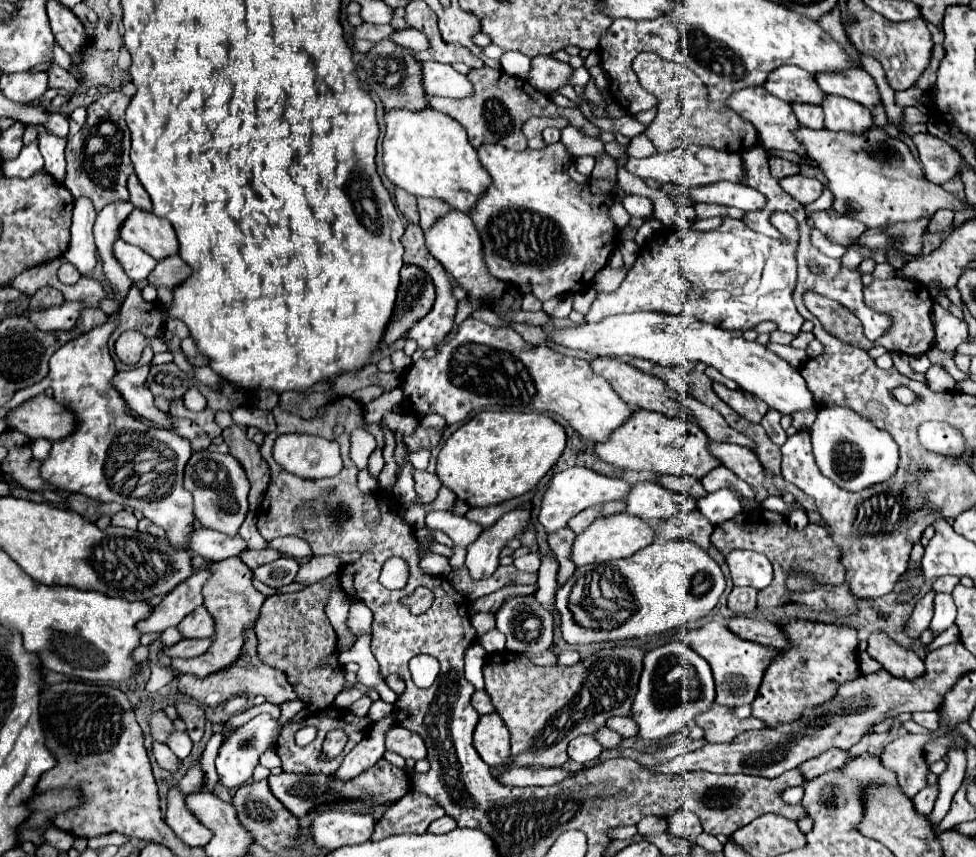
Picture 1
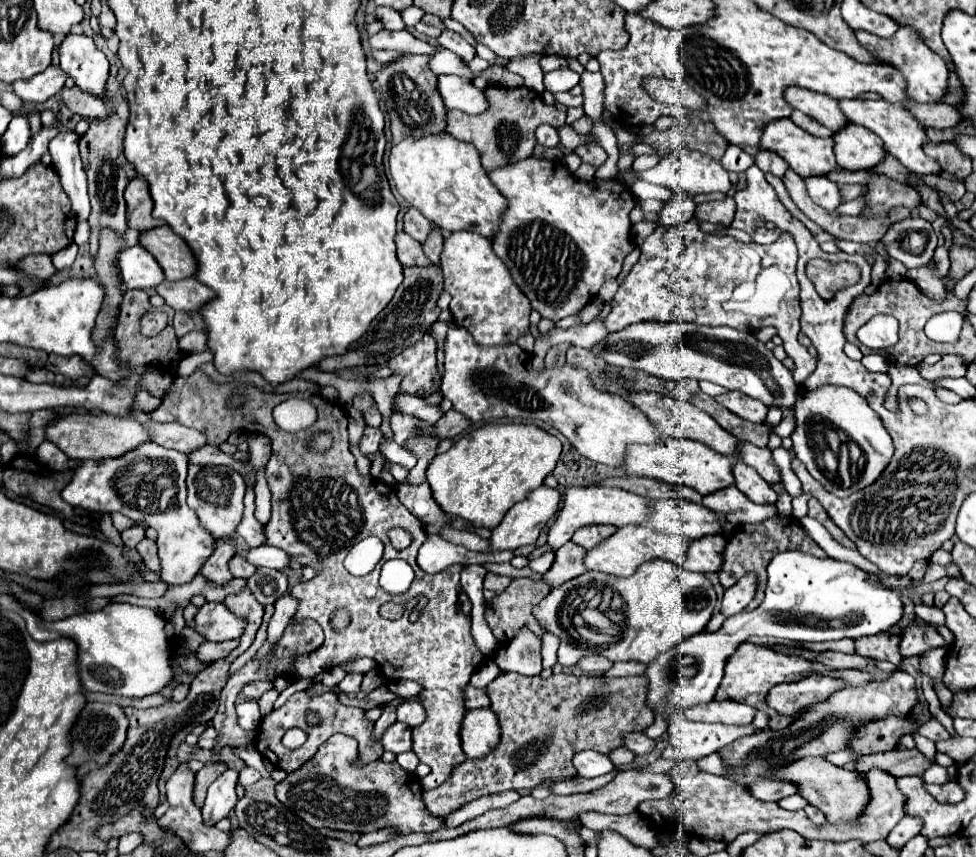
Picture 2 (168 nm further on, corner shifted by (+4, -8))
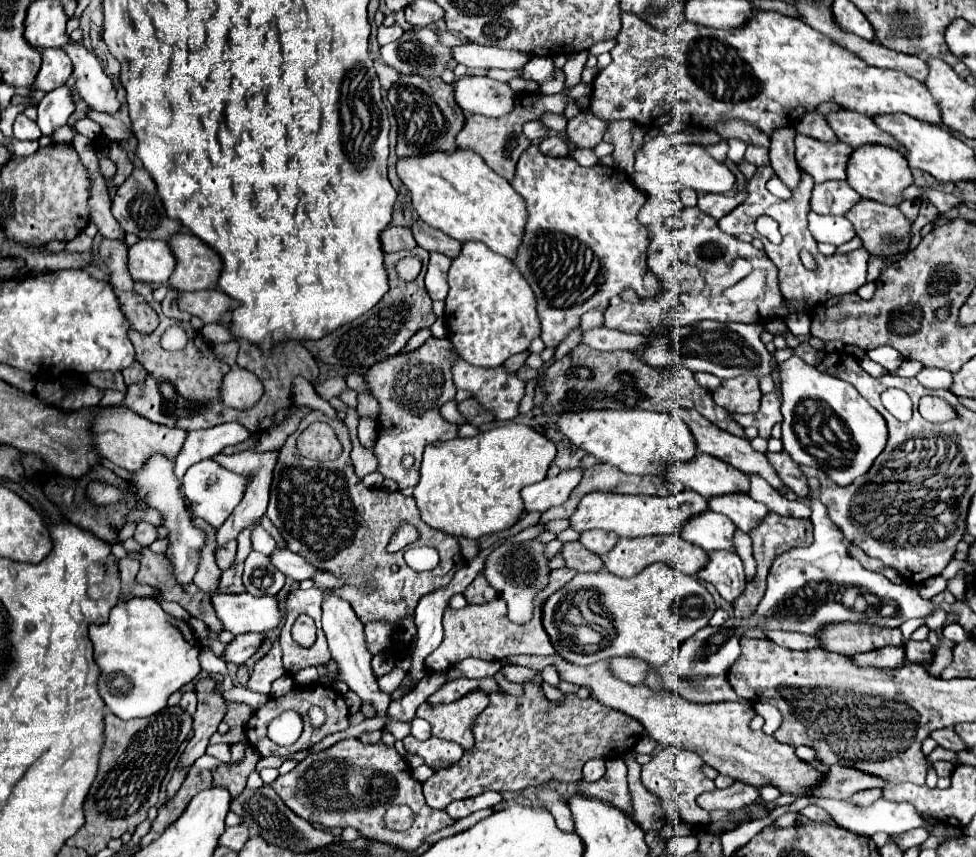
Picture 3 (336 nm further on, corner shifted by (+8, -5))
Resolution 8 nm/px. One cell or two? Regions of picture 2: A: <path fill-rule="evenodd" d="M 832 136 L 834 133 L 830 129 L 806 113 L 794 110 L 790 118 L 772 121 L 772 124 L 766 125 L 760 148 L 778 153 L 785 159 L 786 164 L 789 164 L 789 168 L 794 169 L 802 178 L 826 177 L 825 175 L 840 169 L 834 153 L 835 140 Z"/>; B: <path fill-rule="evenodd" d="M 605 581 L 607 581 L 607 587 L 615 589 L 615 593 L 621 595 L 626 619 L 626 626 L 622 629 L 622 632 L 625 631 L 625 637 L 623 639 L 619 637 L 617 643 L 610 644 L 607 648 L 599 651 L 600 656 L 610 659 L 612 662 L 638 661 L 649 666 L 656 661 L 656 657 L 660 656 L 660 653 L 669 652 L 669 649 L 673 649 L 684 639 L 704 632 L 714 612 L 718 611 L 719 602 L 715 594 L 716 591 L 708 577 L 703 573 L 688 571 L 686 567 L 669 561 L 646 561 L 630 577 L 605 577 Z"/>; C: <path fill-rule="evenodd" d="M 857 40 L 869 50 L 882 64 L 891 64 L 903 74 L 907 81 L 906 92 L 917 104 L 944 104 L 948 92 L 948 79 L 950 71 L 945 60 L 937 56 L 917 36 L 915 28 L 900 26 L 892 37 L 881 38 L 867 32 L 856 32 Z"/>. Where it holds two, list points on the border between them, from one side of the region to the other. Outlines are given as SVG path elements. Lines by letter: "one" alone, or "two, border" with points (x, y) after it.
A: two, border (790, 117), (796, 124), (815, 136), (831, 137)
B: one
C: one

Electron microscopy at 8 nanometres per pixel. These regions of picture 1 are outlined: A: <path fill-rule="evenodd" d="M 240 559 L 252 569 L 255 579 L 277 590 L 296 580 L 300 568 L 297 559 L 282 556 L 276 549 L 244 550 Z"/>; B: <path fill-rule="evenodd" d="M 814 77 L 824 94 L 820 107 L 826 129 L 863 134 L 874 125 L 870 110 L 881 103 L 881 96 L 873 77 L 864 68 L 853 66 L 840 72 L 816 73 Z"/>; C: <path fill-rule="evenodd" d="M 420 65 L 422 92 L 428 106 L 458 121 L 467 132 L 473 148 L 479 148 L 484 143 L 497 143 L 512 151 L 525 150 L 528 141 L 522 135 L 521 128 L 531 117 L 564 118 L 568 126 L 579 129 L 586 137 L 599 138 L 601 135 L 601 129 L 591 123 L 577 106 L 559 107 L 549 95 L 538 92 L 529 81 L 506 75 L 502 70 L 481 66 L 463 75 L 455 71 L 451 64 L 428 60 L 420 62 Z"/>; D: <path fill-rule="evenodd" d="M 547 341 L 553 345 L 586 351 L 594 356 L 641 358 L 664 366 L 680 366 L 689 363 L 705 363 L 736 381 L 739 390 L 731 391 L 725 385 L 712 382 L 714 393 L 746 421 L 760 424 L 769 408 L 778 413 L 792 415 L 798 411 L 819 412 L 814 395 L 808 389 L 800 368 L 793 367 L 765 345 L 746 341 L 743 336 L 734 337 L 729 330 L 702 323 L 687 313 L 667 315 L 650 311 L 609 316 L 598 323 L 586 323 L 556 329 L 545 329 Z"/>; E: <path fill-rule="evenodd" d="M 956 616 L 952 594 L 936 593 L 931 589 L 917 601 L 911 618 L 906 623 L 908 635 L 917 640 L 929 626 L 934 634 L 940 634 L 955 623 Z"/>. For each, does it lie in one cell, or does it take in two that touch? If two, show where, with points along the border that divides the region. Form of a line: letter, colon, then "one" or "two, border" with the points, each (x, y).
A: two, border (281, 556), (269, 562), (264, 562), (252, 570)
B: two, border (824, 94), (830, 93), (845, 96), (848, 99), (856, 100), (869, 110)
C: two, border (466, 75), (471, 86), (471, 92), (466, 96), (460, 98), (437, 95), (426, 96)
D: two, border (739, 388), (743, 388), (747, 392), (758, 396), (769, 407)
E: two, border (936, 593), (933, 599), (933, 613), (930, 625)

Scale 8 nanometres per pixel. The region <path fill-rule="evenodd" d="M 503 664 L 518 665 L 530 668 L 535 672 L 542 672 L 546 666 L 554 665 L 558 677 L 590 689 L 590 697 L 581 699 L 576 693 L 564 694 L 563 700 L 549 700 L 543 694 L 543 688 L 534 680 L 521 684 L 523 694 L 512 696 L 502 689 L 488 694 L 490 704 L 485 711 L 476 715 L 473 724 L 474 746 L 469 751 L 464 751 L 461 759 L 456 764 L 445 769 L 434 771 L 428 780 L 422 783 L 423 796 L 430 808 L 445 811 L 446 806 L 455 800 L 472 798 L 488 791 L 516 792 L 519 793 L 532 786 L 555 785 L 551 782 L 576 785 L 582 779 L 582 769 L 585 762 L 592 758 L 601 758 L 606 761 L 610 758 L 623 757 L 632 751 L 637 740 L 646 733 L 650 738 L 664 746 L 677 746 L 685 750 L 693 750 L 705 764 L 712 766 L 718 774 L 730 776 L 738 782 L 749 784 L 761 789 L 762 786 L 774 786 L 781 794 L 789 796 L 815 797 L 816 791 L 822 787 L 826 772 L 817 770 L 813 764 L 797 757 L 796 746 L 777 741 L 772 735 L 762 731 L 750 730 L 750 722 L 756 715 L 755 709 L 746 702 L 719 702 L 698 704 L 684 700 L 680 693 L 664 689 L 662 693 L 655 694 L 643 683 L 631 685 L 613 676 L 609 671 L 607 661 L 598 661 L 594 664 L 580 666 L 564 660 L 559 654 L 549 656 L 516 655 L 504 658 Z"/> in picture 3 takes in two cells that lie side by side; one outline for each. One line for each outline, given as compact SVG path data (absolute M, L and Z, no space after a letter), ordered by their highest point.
M556 653L549 656L508 656L504 658L503 664L518 665L539 673L546 669L546 666L554 665L560 679L580 687L588 687L591 692L590 697L595 698L598 703L636 718L644 726L646 734L657 743L693 750L718 774L730 776L738 782L758 789L766 785L774 786L774 789L778 789L781 794L799 798L815 797L816 791L825 781L826 772L817 770L812 763L798 758L794 744L777 741L772 735L762 731L750 730L750 722L756 713L752 705L746 702L698 704L684 700L680 693L668 689L655 694L643 683L631 685L613 676L607 661L580 666L564 660Z
M534 680L521 684L523 694L512 696L502 689L488 694L490 704L485 711L476 715L473 724L474 746L464 751L456 764L434 771L428 780L422 783L423 796L430 808L445 811L446 806L455 800L472 798L488 791L519 793L532 786L555 785L551 782L576 785L582 779L585 762L592 758L606 761L623 757L632 751L637 740L646 733L644 726L636 718L598 703L593 697L581 699L576 693L564 694L563 700L549 700L543 694L543 688Z

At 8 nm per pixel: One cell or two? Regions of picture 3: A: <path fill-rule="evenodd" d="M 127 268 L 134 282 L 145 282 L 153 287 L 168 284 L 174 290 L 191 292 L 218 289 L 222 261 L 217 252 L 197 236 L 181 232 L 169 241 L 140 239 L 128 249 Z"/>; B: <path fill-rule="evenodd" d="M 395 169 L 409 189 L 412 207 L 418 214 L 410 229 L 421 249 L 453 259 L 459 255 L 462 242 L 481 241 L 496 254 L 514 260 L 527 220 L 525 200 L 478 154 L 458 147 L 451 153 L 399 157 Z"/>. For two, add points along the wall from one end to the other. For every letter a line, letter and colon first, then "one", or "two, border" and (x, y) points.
A: two, border (167, 241), (166, 244), (175, 261), (174, 268), (167, 280), (168, 283)
B: two, border (418, 219), (420, 218), (461, 242)

